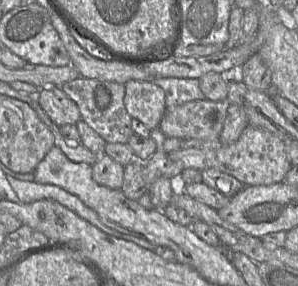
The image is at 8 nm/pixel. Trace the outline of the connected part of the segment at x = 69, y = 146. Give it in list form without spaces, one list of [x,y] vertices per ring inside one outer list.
[[[34,98],[34,100],[32,101],[32,105],[30,106],[36,112],[39,119],[51,131],[54,137],[54,145],[61,149],[68,159],[70,159],[73,162],[84,162],[93,166],[93,164],[98,159],[99,155],[96,155],[81,143],[65,139],[59,130],[59,126],[57,126],[47,116],[47,114],[36,101],[36,98]]]

